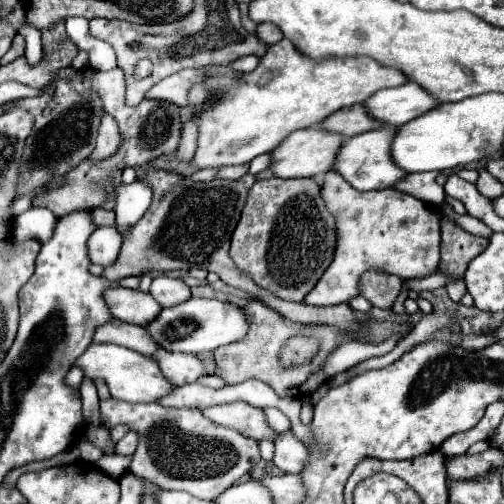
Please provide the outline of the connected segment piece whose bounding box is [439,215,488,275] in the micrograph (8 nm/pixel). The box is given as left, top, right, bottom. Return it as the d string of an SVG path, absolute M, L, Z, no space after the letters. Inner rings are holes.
M442 215L442 261L439 269L442 273L450 275L464 275L470 261L480 255L488 245L488 239L476 237L472 233L466 233L456 223L448 221ZM476 239L478 239L478 251L476 251Z

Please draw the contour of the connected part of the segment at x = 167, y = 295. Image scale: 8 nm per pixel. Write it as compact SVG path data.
M156 277L152 281L152 287L150 287L150 293L162 301L164 307L174 307L174 305L180 305L184 301L188 301L192 297L190 293L190 287L182 281L182 279L176 279L176 277Z

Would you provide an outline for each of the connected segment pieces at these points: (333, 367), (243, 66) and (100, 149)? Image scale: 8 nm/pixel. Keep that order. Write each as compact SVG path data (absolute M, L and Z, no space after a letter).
M348 341L346 345L340 345L334 351L334 357L330 357L330 361L326 361L326 369L322 369L322 371L326 375L342 373L346 369L352 369L360 361L366 361L370 357L378 357L378 355L392 351L396 343L398 341L386 341L386 345L366 345L360 341Z
M248 55L248 57L242 57L242 59L238 59L236 63L232 63L232 67L234 67L236 71L250 73L250 71L254 71L254 69L258 67L258 63L260 63L260 57L256 57L256 55Z
M104 113L102 115L102 123L100 123L100 133L98 133L98 141L96 141L96 149L90 153L90 161L98 161L98 159L106 159L110 157L118 147L120 147L120 129L116 125L116 121L112 121L112 115Z

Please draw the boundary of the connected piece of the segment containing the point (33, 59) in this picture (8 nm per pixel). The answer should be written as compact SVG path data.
M28 23L24 25L24 29L20 29L20 33L26 37L26 61L30 61L32 65L40 63L42 59L42 43L40 43L40 33L30 27Z

